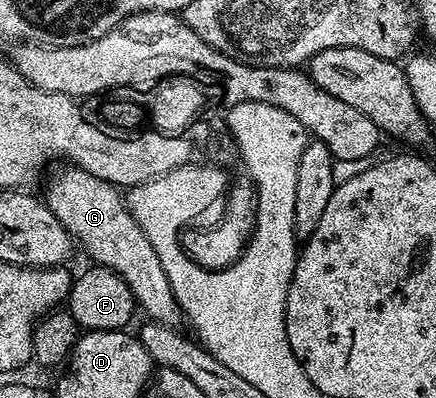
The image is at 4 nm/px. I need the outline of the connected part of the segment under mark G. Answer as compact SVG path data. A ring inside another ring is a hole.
M73 165L63 168L63 171L51 177L44 194L44 201L56 213L56 221L64 225L75 244L79 248L83 247L94 258L93 262L97 266L115 271L126 282L134 294L135 304L141 314L142 311L146 314L147 320L167 325L177 324L180 312L168 281L168 273L164 265L160 265L160 257L156 257L152 241L148 241L144 229L140 229L126 207L123 192L100 177L92 177L92 173L84 169Z

